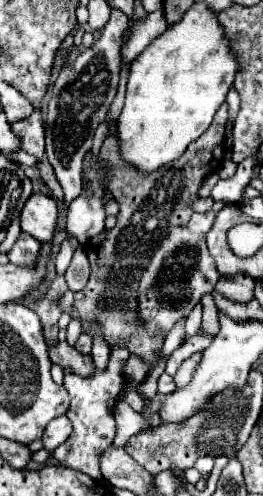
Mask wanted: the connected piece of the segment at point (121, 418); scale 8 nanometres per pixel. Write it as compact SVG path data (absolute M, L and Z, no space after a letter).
M116 403L114 407L114 419L116 419L116 439L114 447L124 447L126 441L136 435L138 431L144 431L150 427L148 419L142 413L136 413L130 405L126 403Z

